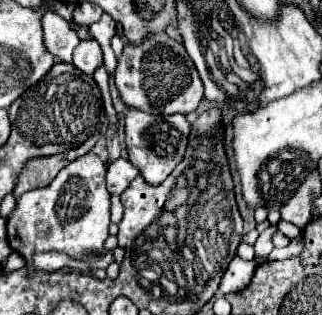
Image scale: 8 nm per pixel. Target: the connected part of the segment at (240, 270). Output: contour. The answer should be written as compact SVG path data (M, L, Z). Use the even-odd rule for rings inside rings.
M234 257L230 261L230 267L226 269L226 273L222 277L220 293L228 295L228 293L236 293L238 289L246 287L246 283L250 283L254 271L256 271L256 263L254 261L244 261L240 257Z

